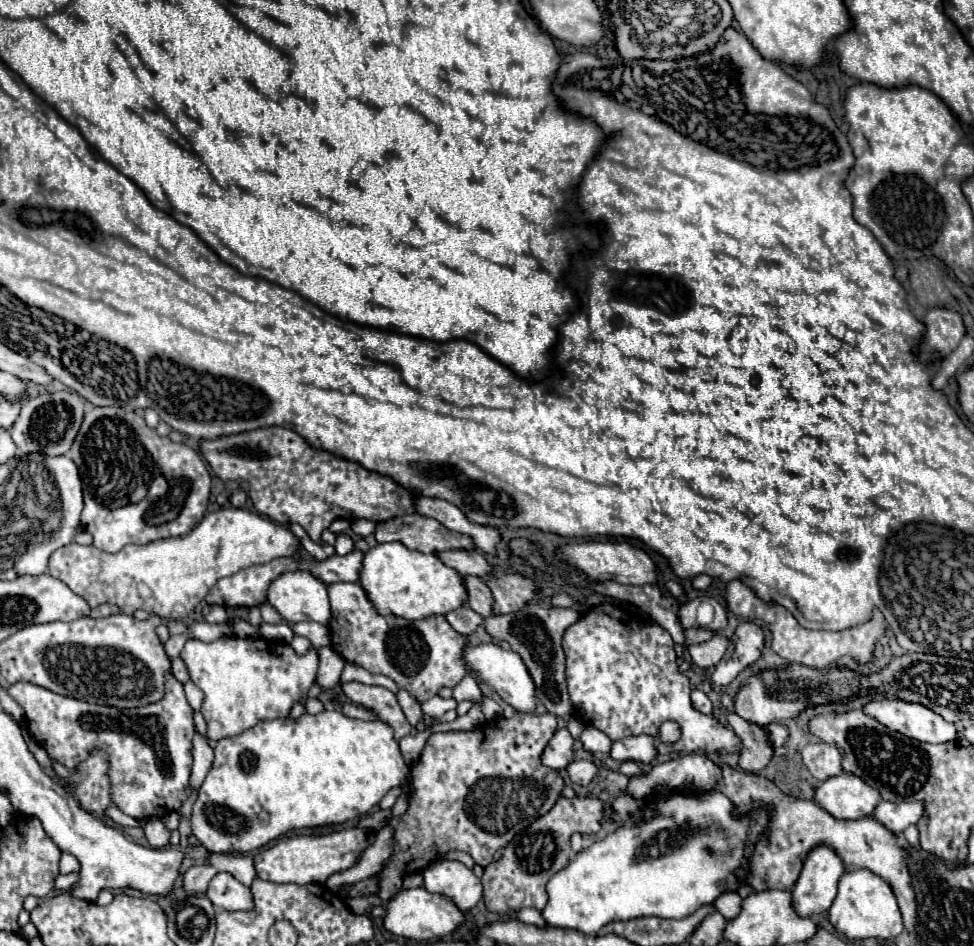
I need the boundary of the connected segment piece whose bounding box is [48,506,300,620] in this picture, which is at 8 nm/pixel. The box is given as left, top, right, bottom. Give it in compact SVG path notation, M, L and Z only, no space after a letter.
M230 506L206 514L204 520L184 538L126 546L116 554L72 542L50 556L48 572L82 596L92 608L100 604L116 604L124 614L148 610L160 618L180 620L204 600L208 590L220 578L232 576L242 568L268 564L276 558L296 558L298 554L300 538L296 538L288 528L256 512Z

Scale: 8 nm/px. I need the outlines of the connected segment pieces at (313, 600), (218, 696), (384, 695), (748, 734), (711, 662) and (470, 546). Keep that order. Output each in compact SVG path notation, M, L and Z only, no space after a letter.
M294 570L294 572L284 572L284 574L276 576L270 582L270 586L268 586L266 600L288 622L304 622L304 620L310 620L310 622L318 622L318 624L324 624L324 626L328 624L330 604L328 604L326 584L322 580L318 580L314 574L306 572L306 570Z
M224 636L214 642L202 642L202 640L190 638L180 656L188 666L190 680L204 692L204 704L200 712L208 724L208 738L212 740L242 734L244 730L256 726L262 720L286 718L290 708L314 684L314 676L318 670L318 648L310 648L306 654L298 656L288 644L268 642L264 638L242 640L238 636Z
M342 682L340 688L354 704L374 710L380 720L388 722L394 730L396 740L400 740L412 732L412 726L408 724L406 716L402 714L400 706L396 702L396 696L388 688L368 686L362 682Z
M730 714L728 722L740 738L738 766L746 772L758 774L762 768L768 766L768 762L772 758L772 752L774 752L770 742L768 742L768 736L766 736L764 728L742 720L738 714Z
M716 632L712 640L708 640L704 644L688 646L688 654L692 658L692 664L696 664L700 668L714 668L716 662L720 662L720 658L726 654L728 644L730 644L730 638Z
M404 514L378 522L374 536L378 542L402 542L420 552L474 550L474 540L468 534L450 532L438 520L420 514Z

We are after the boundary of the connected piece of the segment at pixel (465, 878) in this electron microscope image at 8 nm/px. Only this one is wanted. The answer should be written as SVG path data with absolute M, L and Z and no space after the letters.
M456 860L432 862L424 870L424 888L428 892L448 896L464 912L478 904L484 890L480 878Z

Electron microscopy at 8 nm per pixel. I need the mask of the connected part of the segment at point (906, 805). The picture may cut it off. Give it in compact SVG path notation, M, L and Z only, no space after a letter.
M924 800L916 802L880 802L874 810L874 818L890 828L894 834L902 834L910 824L918 824L924 814Z

